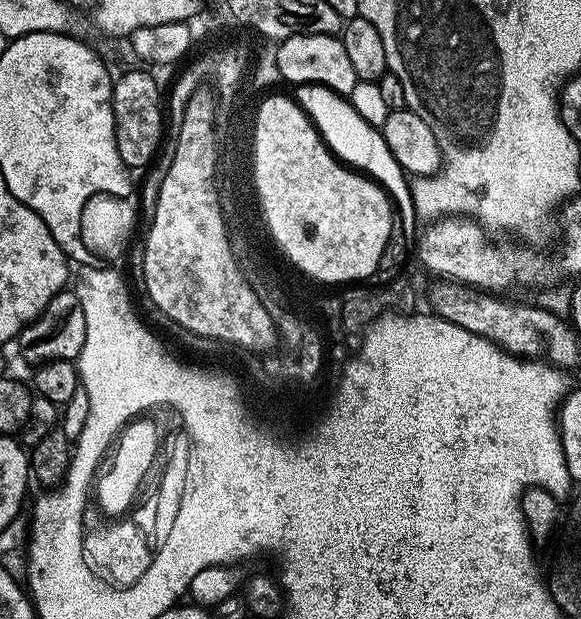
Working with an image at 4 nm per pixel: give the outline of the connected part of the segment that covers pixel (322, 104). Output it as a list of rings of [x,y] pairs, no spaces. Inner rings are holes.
[[[302,83],[295,88],[296,103],[308,114],[312,124],[320,132],[324,146],[353,169],[359,169],[363,174],[379,183],[388,193],[394,204],[394,215],[417,215],[412,200],[412,189],[409,176],[404,168],[398,165],[394,153],[386,145],[383,134],[377,128],[370,126],[352,108],[351,102],[337,91],[323,87],[317,83]]]

